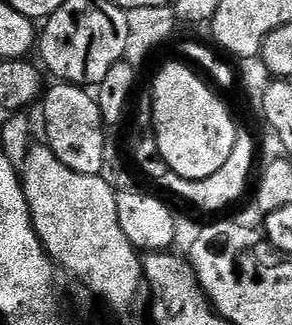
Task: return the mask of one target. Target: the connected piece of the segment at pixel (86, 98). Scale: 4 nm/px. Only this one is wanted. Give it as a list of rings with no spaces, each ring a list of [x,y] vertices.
[[[54,82],[45,89],[40,101],[42,108],[42,124],[46,127],[44,143],[47,148],[68,166],[68,170],[76,170],[76,174],[100,176],[104,166],[104,148],[108,139],[106,123],[102,121],[100,106],[93,95],[90,96],[85,87],[76,84]]]

